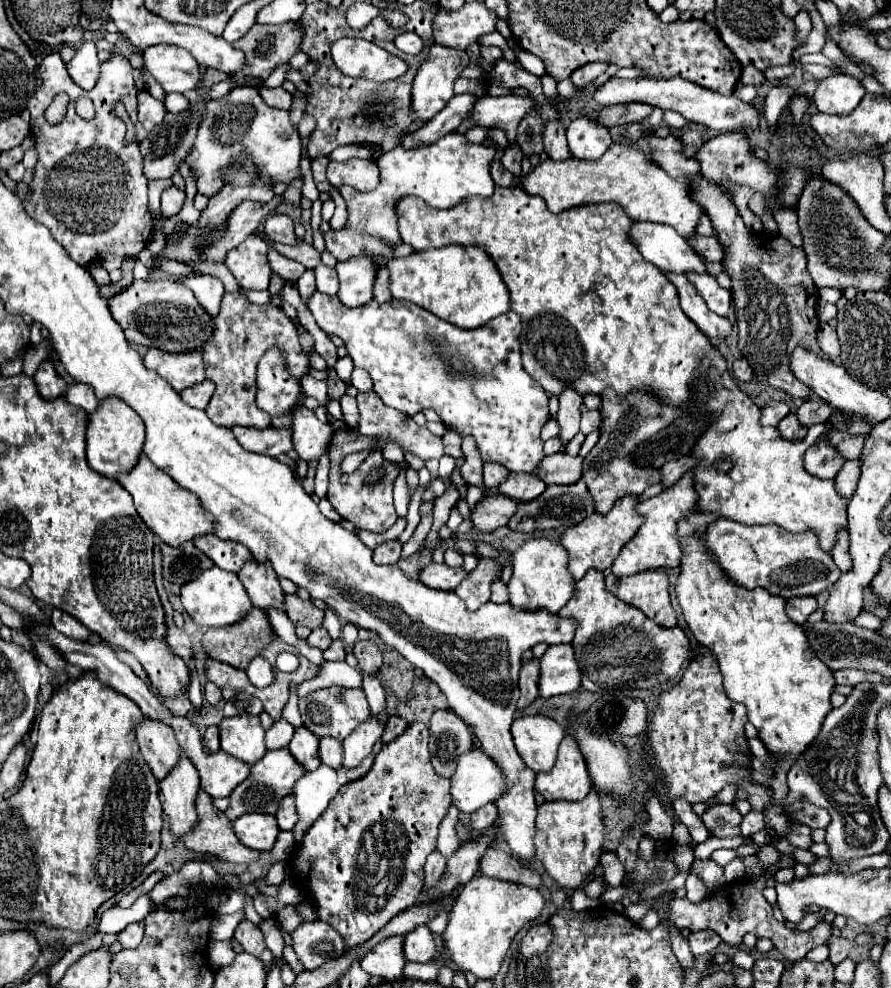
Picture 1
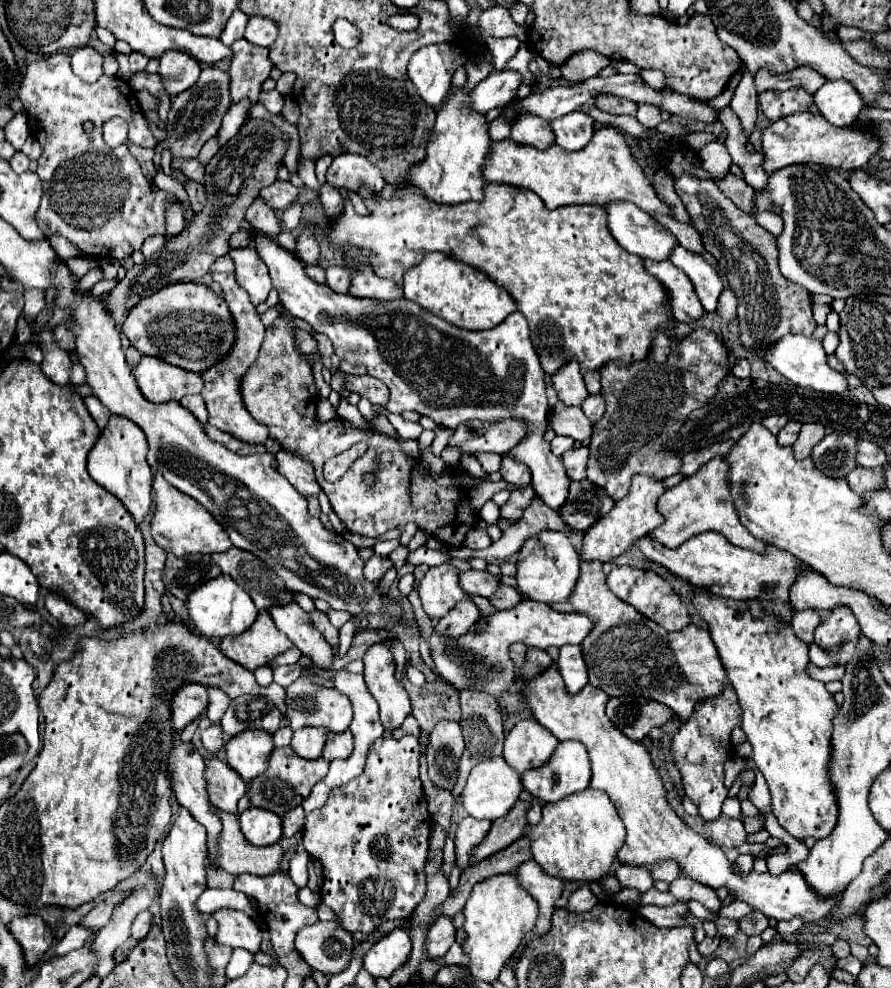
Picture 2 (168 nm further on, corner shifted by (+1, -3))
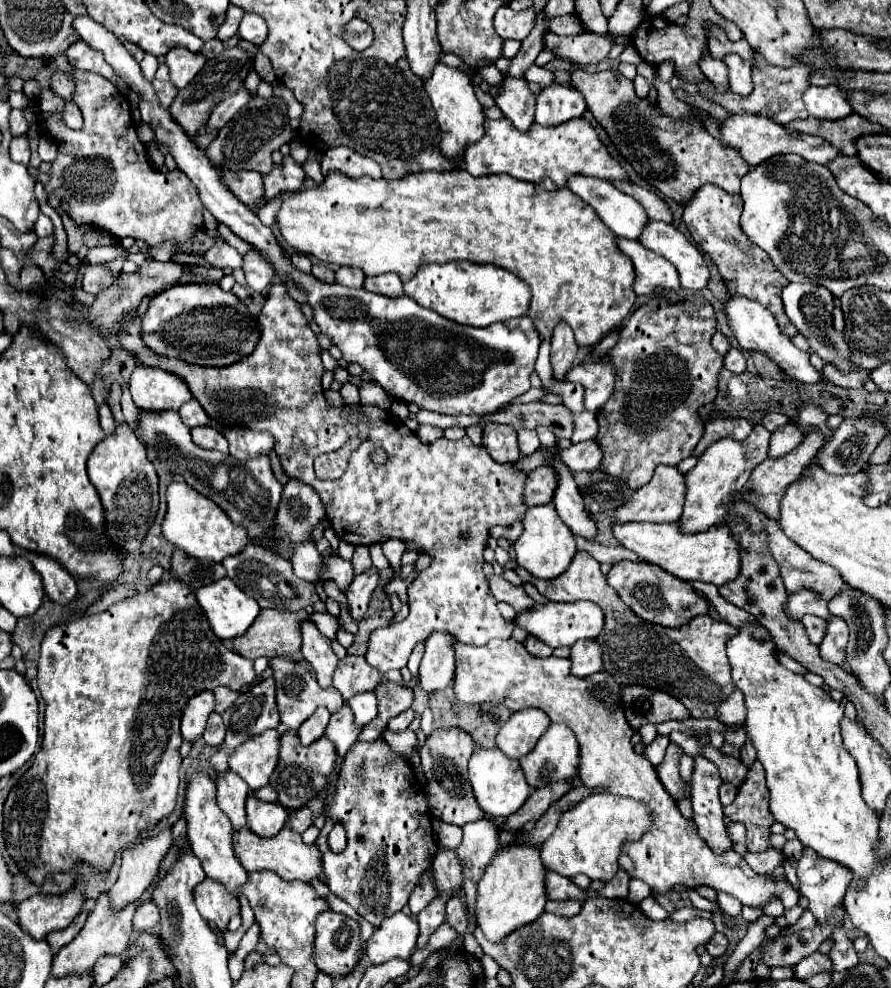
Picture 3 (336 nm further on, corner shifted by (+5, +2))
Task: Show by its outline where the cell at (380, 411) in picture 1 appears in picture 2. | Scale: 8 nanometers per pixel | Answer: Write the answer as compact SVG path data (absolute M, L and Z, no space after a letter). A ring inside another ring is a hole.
M467 421L459 425L447 447L461 449L461 453L505 453L511 449L521 437L525 437L523 421L499 421L499 423L485 423L485 421Z

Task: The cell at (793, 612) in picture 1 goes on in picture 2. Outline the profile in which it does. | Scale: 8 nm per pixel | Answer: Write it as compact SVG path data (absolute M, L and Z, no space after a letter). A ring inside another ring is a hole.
M795 611L791 627L793 627L795 635L809 645L813 641L813 631L819 625L819 621L821 619L819 619L817 611Z

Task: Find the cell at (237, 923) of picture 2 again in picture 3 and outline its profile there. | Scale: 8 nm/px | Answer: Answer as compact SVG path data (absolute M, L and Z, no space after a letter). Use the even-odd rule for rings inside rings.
M205 878L193 890L193 898L199 914L207 922L215 922L219 930L227 928L227 922L233 914L239 914L237 900L225 890L225 886L213 878Z

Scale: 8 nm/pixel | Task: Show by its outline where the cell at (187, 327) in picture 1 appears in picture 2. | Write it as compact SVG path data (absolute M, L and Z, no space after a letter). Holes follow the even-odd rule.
M177 283L177 285L167 285L159 289L157 293L151 293L143 297L125 317L123 321L123 335L131 341L131 345L141 353L141 355L151 355L159 357L171 365L177 365L181 369L201 373L221 361L231 345L233 345L233 319L229 315L227 303L221 295L215 295L207 285L201 283Z

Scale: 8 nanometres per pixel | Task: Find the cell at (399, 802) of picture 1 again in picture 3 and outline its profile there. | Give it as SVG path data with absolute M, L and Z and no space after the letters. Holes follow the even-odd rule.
M355 742L347 752L337 780L337 794L327 808L327 822L317 846L323 852L329 890L353 906L375 928L407 904L419 878L431 868L437 842L431 830L425 792L417 784L409 762L393 752L387 742ZM335 824L343 824L347 832L347 846L339 854L327 842Z

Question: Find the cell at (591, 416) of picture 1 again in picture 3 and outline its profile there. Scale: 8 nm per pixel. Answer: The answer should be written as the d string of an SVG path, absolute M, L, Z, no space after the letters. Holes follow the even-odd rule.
M589 364L573 366L569 370L569 380L577 380L585 388L585 408L589 412L599 412L601 406L609 400L615 386L615 368L607 364Z

